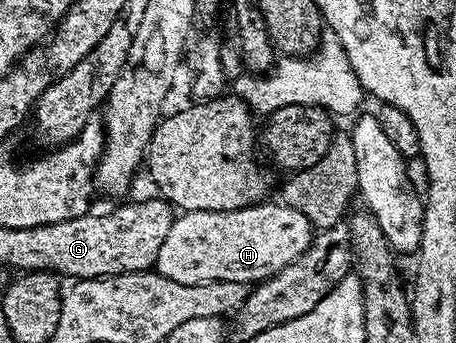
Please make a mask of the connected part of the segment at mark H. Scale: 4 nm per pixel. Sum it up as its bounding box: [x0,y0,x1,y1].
[156,203,312,286]

